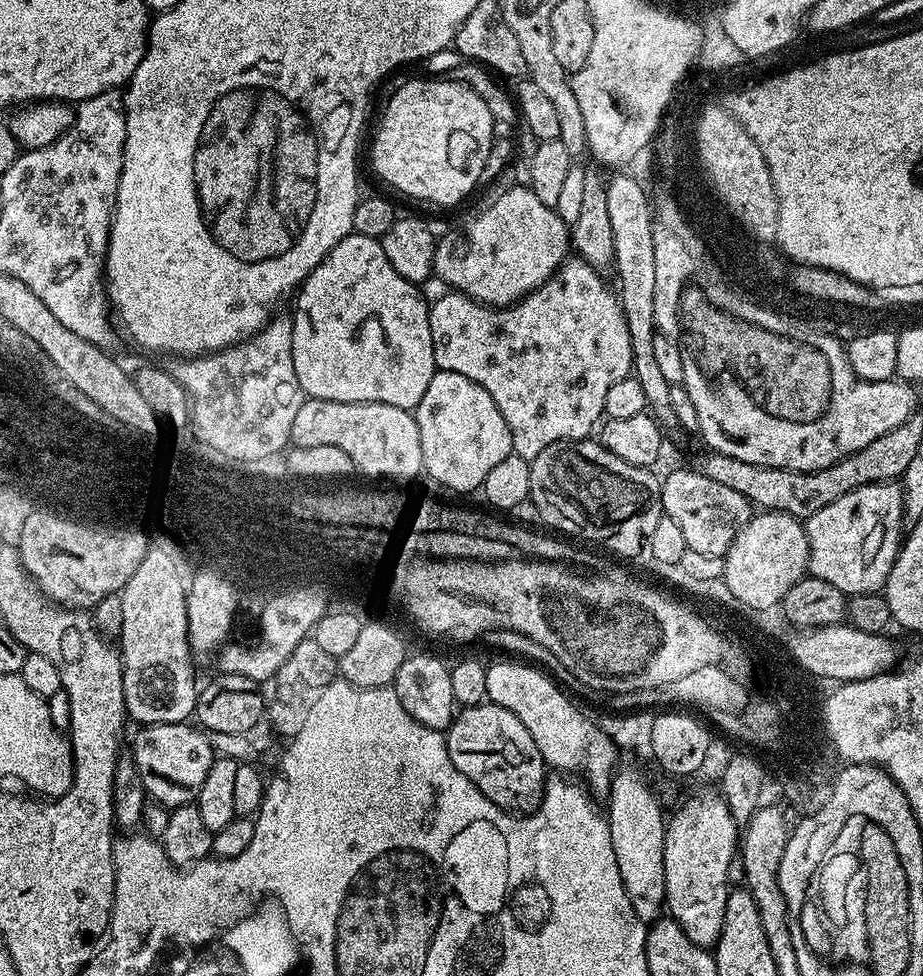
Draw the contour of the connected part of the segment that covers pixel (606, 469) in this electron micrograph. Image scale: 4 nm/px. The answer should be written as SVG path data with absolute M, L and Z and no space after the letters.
M585 438L554 442L546 446L538 458L531 460L528 494L530 504L536 507L537 514L549 524L545 524L549 529L568 538L605 544L616 556L636 556L645 551L650 534L654 534L658 526L658 518L665 516L660 485L661 481L658 476L656 480L652 470L622 462L622 458L618 458L618 454L610 454L610 450L606 450L599 439Z

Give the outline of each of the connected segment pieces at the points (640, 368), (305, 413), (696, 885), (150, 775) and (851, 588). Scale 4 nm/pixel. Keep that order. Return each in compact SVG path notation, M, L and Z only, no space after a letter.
M626 172L615 173L612 180L607 181L607 207L612 231L614 233L614 273L620 283L618 299L620 308L626 318L626 326L630 330L632 343L632 367L638 382L642 382L642 390L646 393L646 402L651 415L661 422L674 421L674 410L670 407L670 390L673 385L666 382L666 377L656 365L654 355L654 338L658 335L654 318L654 284L652 249L654 248L654 230L652 217L654 210L651 199L641 184Z
M305 399L304 405L294 417L291 443L297 448L310 446L338 446L348 455L351 467L356 467L364 476L385 476L385 481L400 482L411 476L421 475L422 446L418 438L415 415L409 409L385 404L355 404L354 402L334 402L333 400Z
M704 788L688 796L676 813L669 815L664 829L664 865L666 866L666 912L686 934L686 938L707 950L715 949L722 934L722 917L726 914L726 898L730 891L728 871L738 856L738 825L731 816L724 797L719 791Z
M188 722L150 724L139 731L130 756L135 761L147 795L169 810L193 803L202 790L202 782L206 782L206 774L214 759L208 732Z
M899 483L867 484L842 494L842 498L822 506L804 524L808 539L807 575L830 582L848 598L879 593L900 552L905 524L904 489Z

